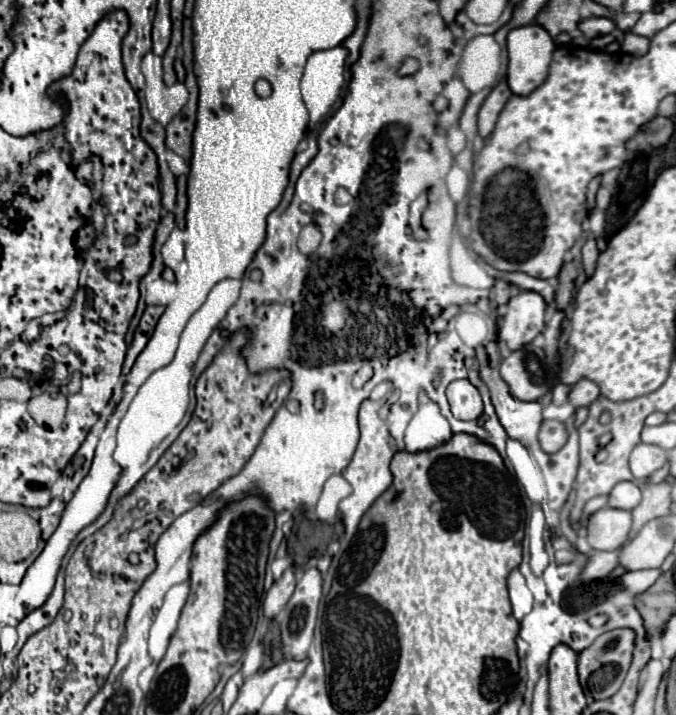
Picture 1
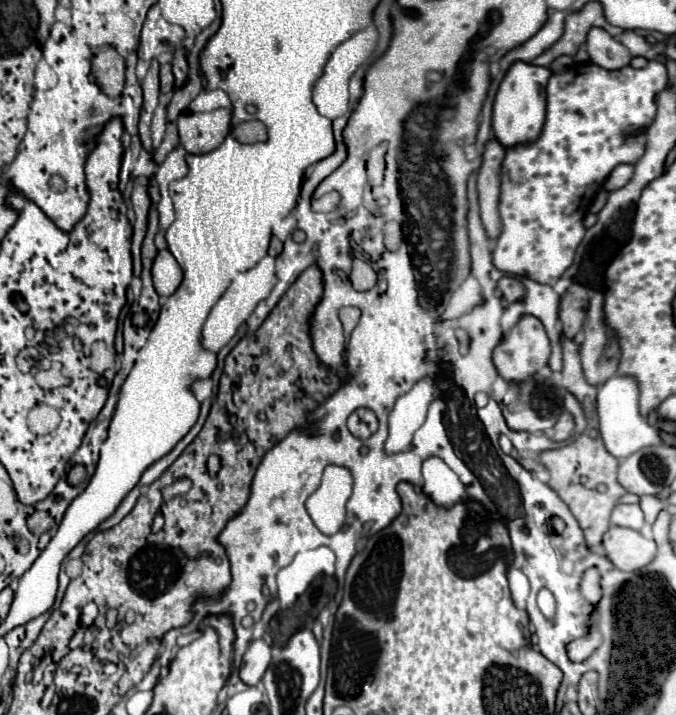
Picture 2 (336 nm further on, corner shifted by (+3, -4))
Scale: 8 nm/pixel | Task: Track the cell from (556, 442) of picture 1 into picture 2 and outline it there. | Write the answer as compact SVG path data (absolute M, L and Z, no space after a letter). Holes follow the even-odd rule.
M563 412L555 424L555 436L553 440L561 442L561 440L567 440L571 434L573 434L573 428L575 428L575 422L573 422L573 416L569 412Z

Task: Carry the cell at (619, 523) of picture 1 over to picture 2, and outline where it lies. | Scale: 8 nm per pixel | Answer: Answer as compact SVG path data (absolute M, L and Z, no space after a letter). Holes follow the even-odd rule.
M611 526L603 536L603 548L607 558L625 572L635 572L653 562L657 546L653 540L641 536L637 530Z

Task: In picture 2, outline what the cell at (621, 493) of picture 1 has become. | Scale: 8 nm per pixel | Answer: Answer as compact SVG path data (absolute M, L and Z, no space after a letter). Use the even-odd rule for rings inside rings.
M619 504L611 514L611 524L641 530L645 520L643 520L643 512L639 504Z

